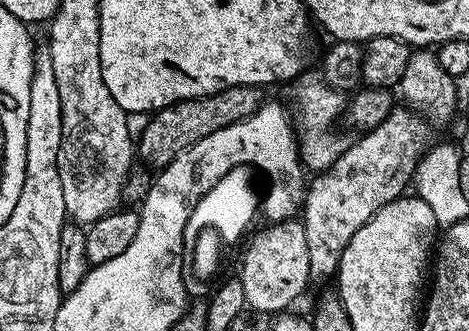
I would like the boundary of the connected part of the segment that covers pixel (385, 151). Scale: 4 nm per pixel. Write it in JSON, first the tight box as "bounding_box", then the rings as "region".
{"bounding_box":[302,106,429,277],"region":[[[404,106],[393,107],[386,122],[365,131],[360,144],[352,142],[331,168],[311,177],[302,205],[306,250],[310,253],[310,277],[335,277],[342,250],[346,250],[350,238],[354,238],[382,206],[405,195],[407,188],[404,187],[407,184],[409,187],[415,177],[416,166],[429,143],[428,131],[429,125],[415,111]]]}

